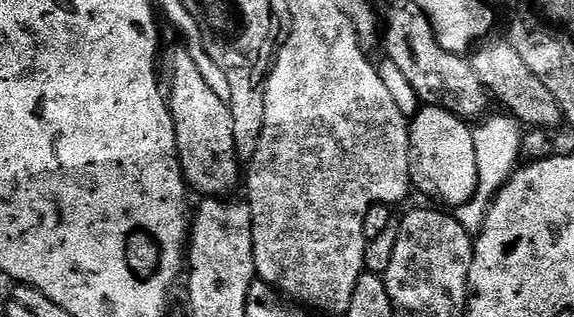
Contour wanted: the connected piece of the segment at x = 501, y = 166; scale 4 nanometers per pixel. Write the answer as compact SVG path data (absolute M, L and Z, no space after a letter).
M511 114L503 115L489 115L487 118L481 119L472 128L474 149L477 151L477 190L468 202L455 209L454 215L473 238L479 236L483 230L484 223L488 217L488 208L492 205L492 201L496 199L496 195L500 192L500 187L511 178L512 173L516 171L521 163L520 143L524 140L523 134L520 133L522 125L515 116Z

